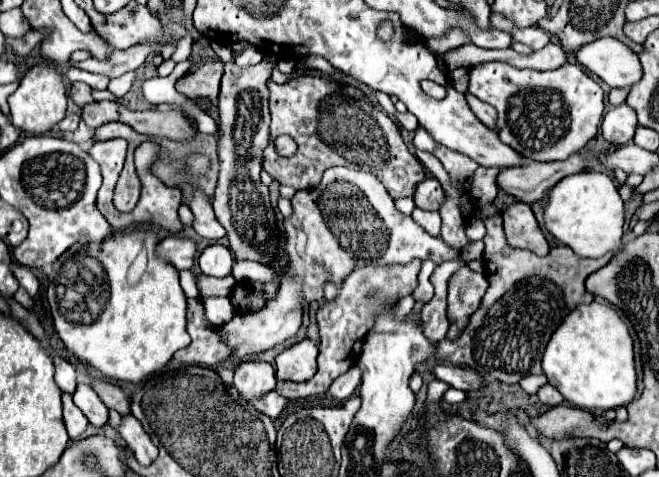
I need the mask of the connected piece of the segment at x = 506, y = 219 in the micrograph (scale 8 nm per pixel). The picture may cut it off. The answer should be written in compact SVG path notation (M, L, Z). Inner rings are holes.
M515 202L505 206L503 210L503 230L507 244L513 248L527 248L537 256L545 256L549 250L549 242L543 236L537 218L531 206L523 202Z

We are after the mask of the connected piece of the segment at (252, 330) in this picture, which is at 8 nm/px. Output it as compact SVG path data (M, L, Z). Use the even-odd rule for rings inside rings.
M365 170L325 172L317 188L297 192L291 204L295 216L283 224L289 266L275 298L269 302L269 306L263 306L257 312L235 314L229 324L219 328L219 336L233 350L233 360L261 354L295 336L295 332L301 328L303 298L307 302L323 300L325 284L333 282L339 288L343 278L347 278L347 274L351 274L357 266L407 264L415 258L433 260L435 264L445 260L461 260L457 250L451 250L451 246L447 246L441 238L427 234L419 224L413 222L411 216L401 214L379 178Z

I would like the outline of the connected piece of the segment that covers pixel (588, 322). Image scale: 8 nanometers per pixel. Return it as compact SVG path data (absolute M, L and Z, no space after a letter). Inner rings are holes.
M605 304L577 306L551 336L543 354L543 372L563 398L583 410L603 412L627 406L637 394L633 338L621 316Z

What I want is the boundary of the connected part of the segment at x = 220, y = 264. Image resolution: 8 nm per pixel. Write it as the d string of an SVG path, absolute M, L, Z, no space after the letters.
M223 244L207 246L199 256L199 268L203 274L209 274L209 276L217 276L217 278L229 276L231 266L233 266L231 250Z

